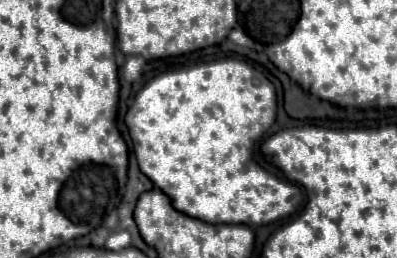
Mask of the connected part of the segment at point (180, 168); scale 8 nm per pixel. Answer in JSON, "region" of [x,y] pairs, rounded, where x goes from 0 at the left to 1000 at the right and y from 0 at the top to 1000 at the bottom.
{"region":[[[557,229],[458,260],[390,298],[340,368],[340,391],[315,446],[315,484],[335,547],[350,655],[431,771],[431,795],[446,818],[516,864],[607,864],[647,880],[743,826],[763,779],[753,717],[662,663],[632,609],[637,562],[688,484],[693,446],[698,368],[688,322],[617,236]]]}

